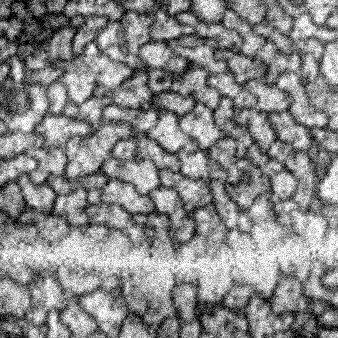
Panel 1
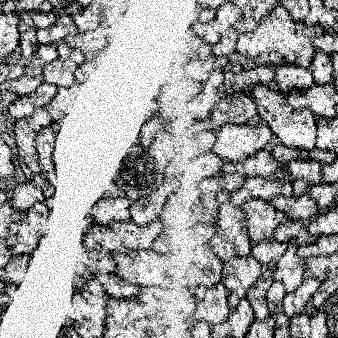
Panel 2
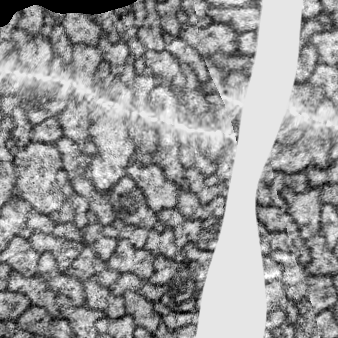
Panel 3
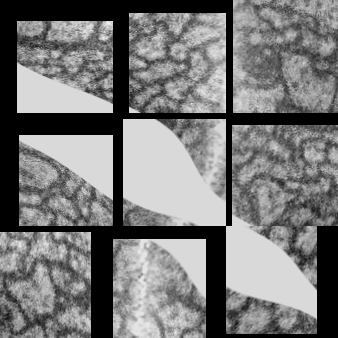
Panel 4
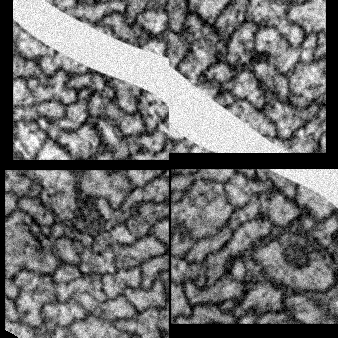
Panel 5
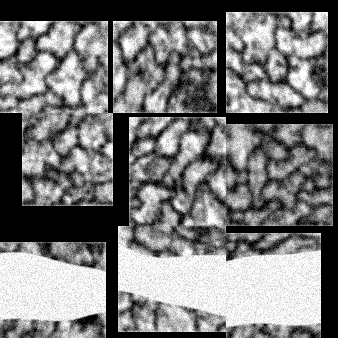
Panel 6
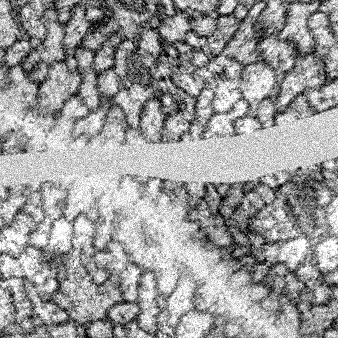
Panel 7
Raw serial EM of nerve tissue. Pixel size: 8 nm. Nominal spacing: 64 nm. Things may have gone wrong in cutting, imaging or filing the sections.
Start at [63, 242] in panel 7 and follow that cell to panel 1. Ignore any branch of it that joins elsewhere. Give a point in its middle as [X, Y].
[158, 81]

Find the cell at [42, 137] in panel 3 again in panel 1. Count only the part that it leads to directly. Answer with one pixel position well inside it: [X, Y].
[56, 96]

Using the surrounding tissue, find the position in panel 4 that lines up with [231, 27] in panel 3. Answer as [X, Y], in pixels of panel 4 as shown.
[243, 309]

